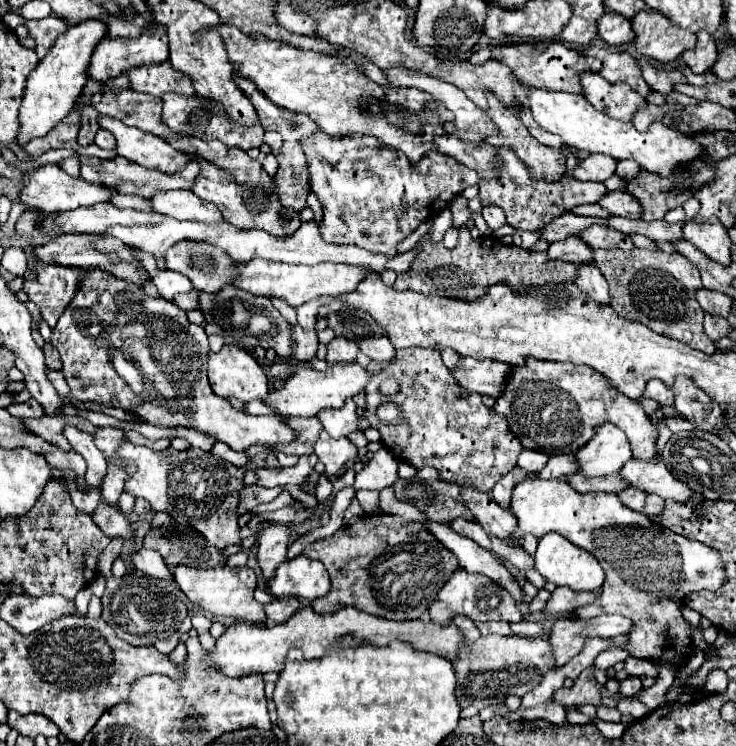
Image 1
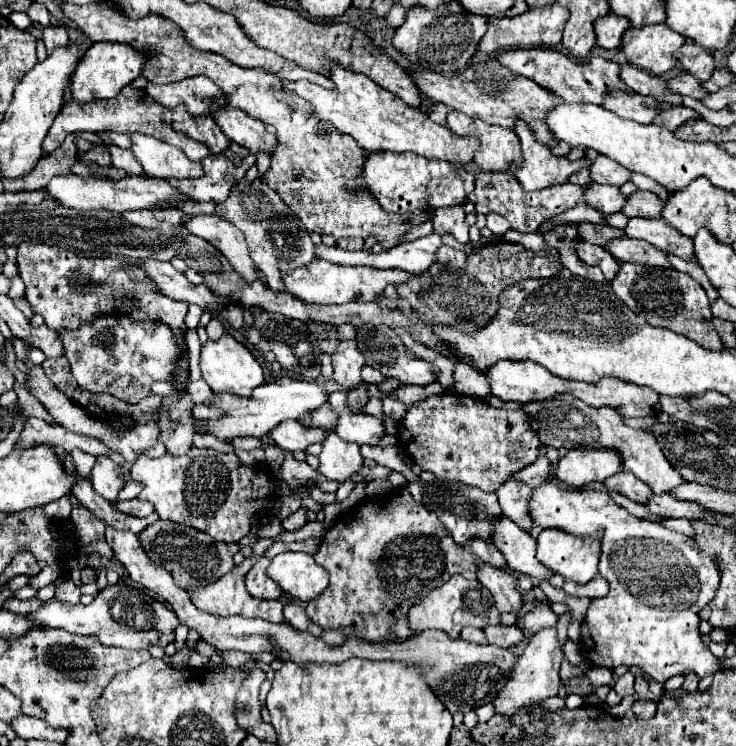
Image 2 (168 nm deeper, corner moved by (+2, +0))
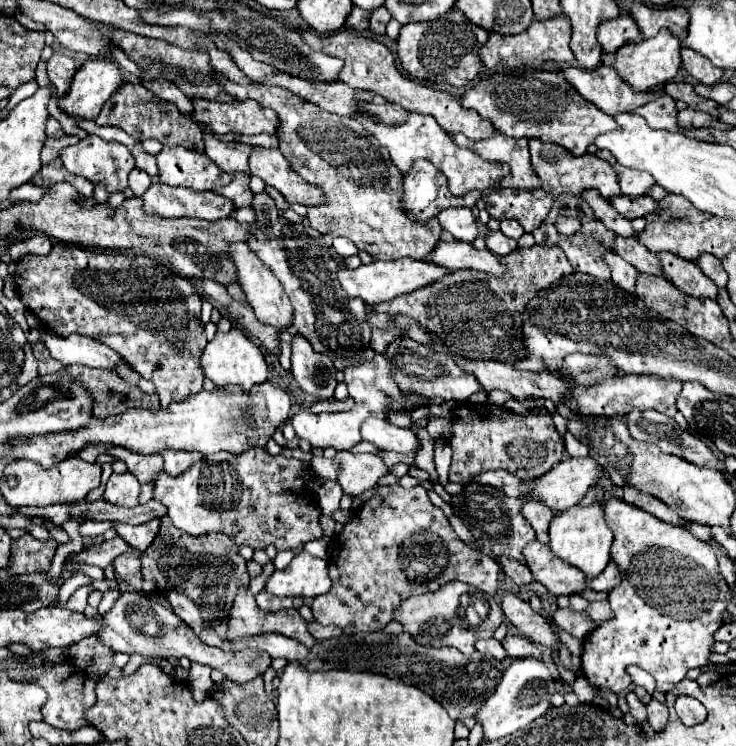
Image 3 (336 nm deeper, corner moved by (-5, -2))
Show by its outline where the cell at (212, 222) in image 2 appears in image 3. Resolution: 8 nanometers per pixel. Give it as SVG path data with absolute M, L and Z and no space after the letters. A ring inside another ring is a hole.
M232 244L232 258L236 260L236 268L238 268L238 278L240 278L240 286L256 314L256 318L264 324L270 324L278 330L286 330L292 324L292 304L288 300L288 296L284 294L280 282L276 280L276 276L260 262L260 258L246 246L246 244Z

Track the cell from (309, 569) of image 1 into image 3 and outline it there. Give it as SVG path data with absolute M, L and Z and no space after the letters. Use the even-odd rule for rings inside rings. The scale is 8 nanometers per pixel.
M306 552L292 558L288 568L274 572L266 580L266 592L272 596L314 598L330 590L328 562Z

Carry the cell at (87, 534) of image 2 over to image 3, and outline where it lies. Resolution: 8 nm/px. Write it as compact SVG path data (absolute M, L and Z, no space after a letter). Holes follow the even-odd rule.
M130 552L132 556L130 558L122 558L120 560L114 560L114 566L116 566L116 574L126 582L130 584L132 588L136 588L138 592L142 590L142 574L140 574L140 554L138 552Z

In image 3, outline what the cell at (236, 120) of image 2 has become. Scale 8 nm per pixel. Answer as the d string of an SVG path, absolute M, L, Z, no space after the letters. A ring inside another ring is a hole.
M256 146L250 156L250 172L254 176L260 176L268 186L276 188L290 204L298 202L304 206L320 206L326 202L324 192L300 178L290 168L280 150Z

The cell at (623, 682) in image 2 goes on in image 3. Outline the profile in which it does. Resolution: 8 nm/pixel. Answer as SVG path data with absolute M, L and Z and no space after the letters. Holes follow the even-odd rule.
M628 692L626 700L628 700L628 706L630 706L630 714L636 718L636 726L642 730L642 722L646 720L646 706L636 698L634 692Z

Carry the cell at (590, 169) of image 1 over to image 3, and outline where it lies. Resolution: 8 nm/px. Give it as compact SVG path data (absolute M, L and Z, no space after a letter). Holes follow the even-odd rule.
M616 164L614 172L618 174L618 184L620 184L622 194L626 194L626 196L642 196L652 186L656 186L656 182L652 180L652 176L648 172L630 170L630 168L624 168L622 164Z

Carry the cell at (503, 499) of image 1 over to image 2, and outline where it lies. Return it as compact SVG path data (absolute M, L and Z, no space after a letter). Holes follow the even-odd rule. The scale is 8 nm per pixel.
M513 480L503 482L501 488L497 490L503 514L527 532L533 528L533 522L529 518L529 506L527 506L529 494L531 488L527 488L523 482L513 482Z

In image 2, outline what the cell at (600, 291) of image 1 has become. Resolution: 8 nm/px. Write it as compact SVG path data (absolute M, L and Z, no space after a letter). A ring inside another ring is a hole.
M563 224L553 228L551 232L545 232L545 242L555 248L561 254L561 264L571 270L571 274L577 274L581 278L589 278L593 282L603 282L603 272L595 266L587 266L583 264L577 256L575 256L575 246L577 246L577 226L575 224Z

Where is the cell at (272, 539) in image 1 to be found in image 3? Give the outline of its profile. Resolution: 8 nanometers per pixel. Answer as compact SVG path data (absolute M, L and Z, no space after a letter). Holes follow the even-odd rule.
M262 590L256 596L256 604L264 612L278 612L278 610L288 610L288 608L300 608L304 600L302 598L276 598L276 596L270 596L266 590Z

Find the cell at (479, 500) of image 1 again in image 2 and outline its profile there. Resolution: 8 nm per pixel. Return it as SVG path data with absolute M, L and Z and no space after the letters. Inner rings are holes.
M499 516L493 520L493 538L491 542L499 548L499 552L505 556L507 566L513 572L529 574L535 578L549 580L553 574L535 558L537 542L519 526L515 526L509 518Z

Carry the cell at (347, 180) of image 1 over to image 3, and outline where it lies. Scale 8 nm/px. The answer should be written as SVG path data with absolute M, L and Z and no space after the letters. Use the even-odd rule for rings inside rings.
M428 160L414 162L412 170L404 174L404 206L412 220L428 222L438 212L452 206L472 208L480 200L480 192L454 196L444 180L444 174Z

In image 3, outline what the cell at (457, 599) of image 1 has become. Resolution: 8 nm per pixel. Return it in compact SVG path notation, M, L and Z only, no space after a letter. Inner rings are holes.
M456 580L440 586L436 592L404 600L404 604L400 604L400 608L396 608L394 612L394 620L400 622L404 626L404 632L408 632L418 644L432 648L454 646L466 656L476 650L476 640L492 636L492 632L502 624L502 616L502 608L492 596Z

